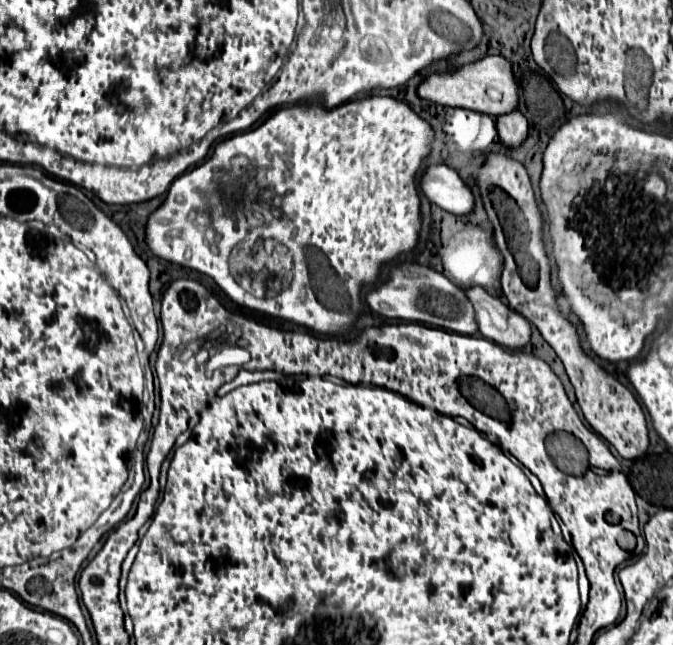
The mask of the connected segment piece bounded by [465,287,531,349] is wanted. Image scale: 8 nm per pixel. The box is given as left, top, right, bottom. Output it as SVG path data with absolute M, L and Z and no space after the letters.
M481 287L465 289L465 293L475 307L477 325L485 339L509 349L523 349L529 343L531 325L523 315L509 309Z

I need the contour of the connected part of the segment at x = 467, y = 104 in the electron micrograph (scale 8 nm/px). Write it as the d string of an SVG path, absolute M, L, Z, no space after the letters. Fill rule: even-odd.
M485 57L471 65L461 67L455 73L433 73L419 85L419 97L431 99L439 105L473 109L487 115L507 115L519 107L519 85L515 81L511 63L503 57Z

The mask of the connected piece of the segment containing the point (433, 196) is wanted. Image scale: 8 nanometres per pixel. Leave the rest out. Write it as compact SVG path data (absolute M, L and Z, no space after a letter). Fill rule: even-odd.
M431 165L423 177L423 193L431 203L453 215L469 215L475 207L475 197L467 183L447 165Z

